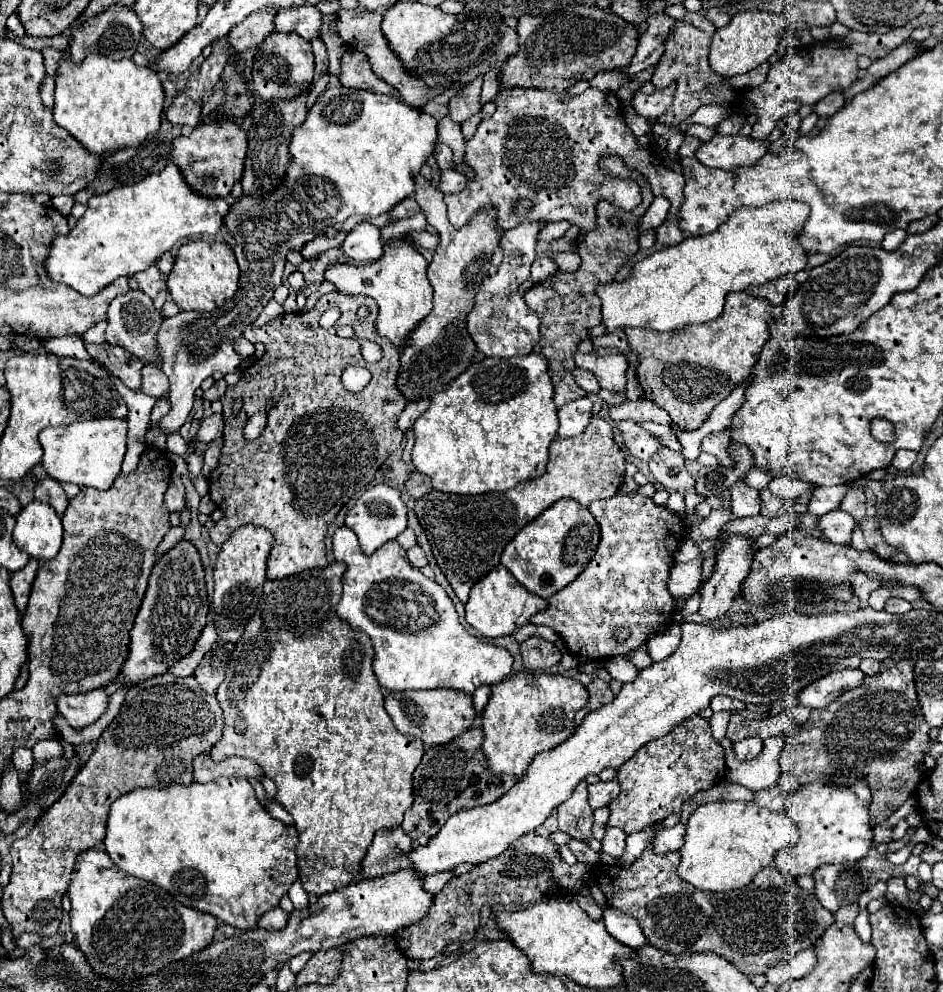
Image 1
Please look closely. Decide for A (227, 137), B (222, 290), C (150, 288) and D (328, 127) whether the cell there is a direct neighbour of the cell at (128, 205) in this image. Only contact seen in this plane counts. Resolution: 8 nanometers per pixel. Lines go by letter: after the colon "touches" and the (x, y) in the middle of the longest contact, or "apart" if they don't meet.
A: touches (190, 187)
B: touches (196, 238)
C: touches (143, 269)
D: touches (225, 212)

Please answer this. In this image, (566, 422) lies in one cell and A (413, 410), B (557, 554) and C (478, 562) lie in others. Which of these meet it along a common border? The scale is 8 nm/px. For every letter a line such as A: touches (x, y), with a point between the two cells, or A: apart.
A: apart
B: apart
C: touches (576, 435)

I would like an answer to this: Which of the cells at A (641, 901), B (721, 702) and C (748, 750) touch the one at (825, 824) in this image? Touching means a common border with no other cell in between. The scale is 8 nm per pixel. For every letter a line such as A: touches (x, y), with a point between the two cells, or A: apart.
A: touches (783, 873)
B: apart
C: apart

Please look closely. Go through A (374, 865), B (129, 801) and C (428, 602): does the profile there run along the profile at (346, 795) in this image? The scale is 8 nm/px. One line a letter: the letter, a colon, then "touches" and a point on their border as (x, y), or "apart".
A: touches (371, 844)
B: touches (295, 851)
C: touches (356, 628)

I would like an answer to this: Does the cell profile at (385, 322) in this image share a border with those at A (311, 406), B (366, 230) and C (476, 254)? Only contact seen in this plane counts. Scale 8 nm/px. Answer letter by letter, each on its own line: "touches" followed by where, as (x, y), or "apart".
A: touches (374, 319)
B: touches (382, 254)
C: touches (428, 313)

